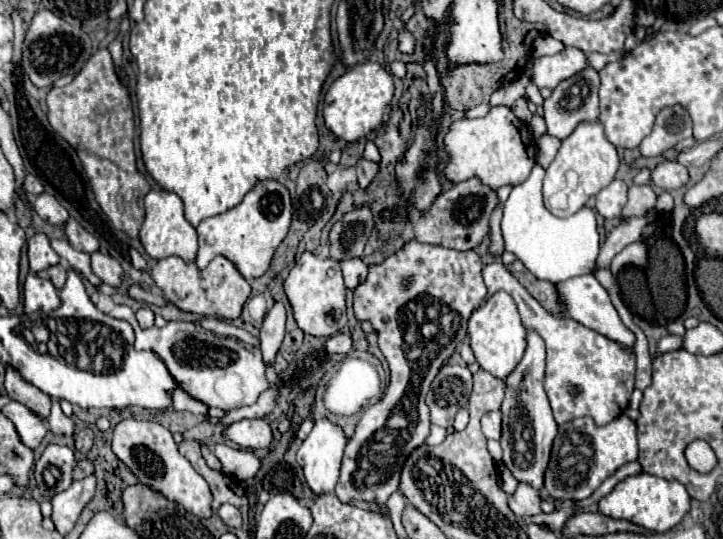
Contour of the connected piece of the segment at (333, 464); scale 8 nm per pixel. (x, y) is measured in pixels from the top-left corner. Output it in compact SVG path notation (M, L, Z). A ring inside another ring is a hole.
M324 418L314 422L310 436L298 448L296 462L302 466L314 496L334 492L346 442L342 428Z

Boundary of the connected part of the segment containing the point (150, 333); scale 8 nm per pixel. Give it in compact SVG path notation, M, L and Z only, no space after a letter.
M126 304L114 306L110 316L126 320L136 332L134 348L152 350L154 354L158 354L160 360L166 364L168 372L172 374L172 378L176 380L176 384L192 398L204 402L206 406L222 410L248 406L254 404L258 396L270 386L264 376L262 352L258 348L240 342L238 338L226 338L206 330L200 332L200 326L192 322L168 322L164 328L152 326L148 330L142 330L136 322L134 310Z

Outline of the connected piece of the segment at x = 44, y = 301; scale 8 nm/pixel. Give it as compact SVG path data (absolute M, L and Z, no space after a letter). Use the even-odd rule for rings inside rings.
M28 274L24 282L24 312L52 312L60 306L58 290L52 286L50 280L42 280L36 274Z

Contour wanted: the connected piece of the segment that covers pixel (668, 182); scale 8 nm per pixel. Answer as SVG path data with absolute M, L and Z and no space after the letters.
M672 160L672 162L662 162L658 164L654 170L652 170L652 184L656 184L658 188L664 188L664 190L672 190L672 188L682 188L690 176L688 176L688 170Z

